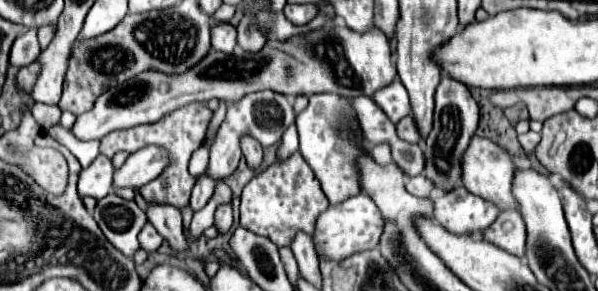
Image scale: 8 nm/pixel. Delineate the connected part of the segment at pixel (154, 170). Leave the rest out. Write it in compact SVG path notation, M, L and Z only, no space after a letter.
M144 146L142 150L128 156L122 168L114 174L114 186L140 188L146 182L152 182L162 174L162 170L170 164L170 156L162 146Z

